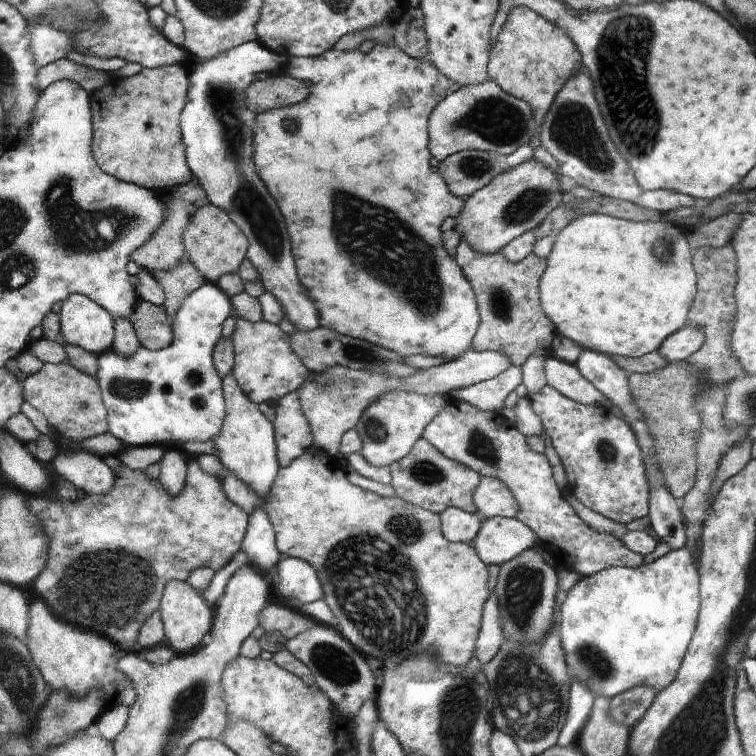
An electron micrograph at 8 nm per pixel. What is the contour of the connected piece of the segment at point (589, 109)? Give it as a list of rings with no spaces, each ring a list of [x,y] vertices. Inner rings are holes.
[[[584,69],[572,75],[566,82],[566,86],[560,90],[538,134],[541,145],[552,154],[552,158],[558,163],[559,174],[572,178],[580,186],[596,190],[604,197],[630,201],[642,208],[658,211],[661,214],[669,210],[684,208],[684,206],[694,206],[695,198],[686,196],[684,193],[662,188],[644,191],[636,184],[630,165],[624,156],[620,156],[614,141],[610,140],[606,123],[598,110],[594,81]]]

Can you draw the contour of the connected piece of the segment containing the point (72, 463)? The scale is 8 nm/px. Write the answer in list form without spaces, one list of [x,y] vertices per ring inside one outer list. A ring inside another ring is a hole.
[[[60,451],[56,468],[62,478],[74,483],[81,491],[95,495],[110,493],[116,475],[104,463],[104,458],[86,451]]]

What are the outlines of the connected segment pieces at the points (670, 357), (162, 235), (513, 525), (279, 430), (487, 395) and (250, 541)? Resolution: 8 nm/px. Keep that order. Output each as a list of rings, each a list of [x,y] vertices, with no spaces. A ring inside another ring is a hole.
[[[687,325],[672,334],[660,346],[658,354],[666,358],[669,363],[677,363],[694,354],[702,346],[704,339],[705,334],[700,327]]]
[[[192,178],[190,182],[179,187],[162,190],[162,196],[166,196],[167,193],[170,200],[173,200],[167,222],[163,224],[163,227],[157,229],[152,239],[131,256],[140,268],[149,271],[173,271],[183,263],[183,260],[186,259],[186,246],[183,244],[184,231],[187,230],[188,223],[195,219],[196,211],[210,202],[206,190],[202,188],[196,178]]]
[[[506,517],[483,518],[482,527],[479,528],[479,534],[475,536],[475,551],[479,553],[480,560],[483,560],[488,566],[508,563],[515,556],[518,556],[522,550],[536,548],[540,546],[540,540],[536,532],[528,525],[522,524],[518,519],[509,519]]]
[[[298,390],[285,394],[274,403],[274,407],[277,456],[283,469],[312,446],[313,434],[302,412]]]
[[[512,365],[501,375],[448,392],[448,398],[463,400],[485,411],[500,413],[506,396],[521,384],[521,367]]]
[[[255,508],[249,514],[247,538],[241,550],[247,553],[249,563],[256,564],[265,572],[270,572],[282,555],[276,549],[275,530],[265,510]]]

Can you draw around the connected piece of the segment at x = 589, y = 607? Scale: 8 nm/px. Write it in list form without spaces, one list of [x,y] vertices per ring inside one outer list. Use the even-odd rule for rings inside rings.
[[[686,546],[679,549],[672,549],[667,554],[659,557],[651,563],[643,563],[639,567],[612,567],[598,572],[596,575],[582,577],[568,592],[559,608],[559,624],[556,626],[559,636],[562,638],[563,651],[566,653],[568,666],[573,670],[573,678],[582,681],[595,694],[611,699],[623,692],[630,691],[632,687],[640,685],[651,686],[657,694],[666,688],[676,678],[680,668],[682,657],[690,644],[692,635],[697,627],[697,620],[702,610],[702,597],[699,593],[699,565]]]

